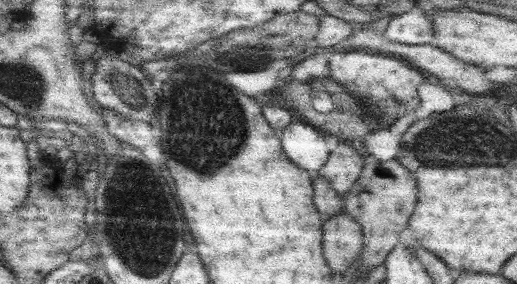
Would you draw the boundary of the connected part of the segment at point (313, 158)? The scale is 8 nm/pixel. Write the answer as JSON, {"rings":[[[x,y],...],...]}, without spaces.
{"rings":[[[297,121],[287,125],[279,135],[279,151],[289,163],[309,171],[307,175],[311,179],[315,179],[315,173],[321,169],[329,155],[325,147],[325,135],[307,123]]]}

